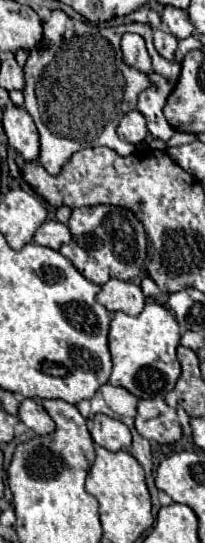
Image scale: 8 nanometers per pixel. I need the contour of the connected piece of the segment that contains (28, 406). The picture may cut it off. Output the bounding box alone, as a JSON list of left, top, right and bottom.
[19,398,55,436]

